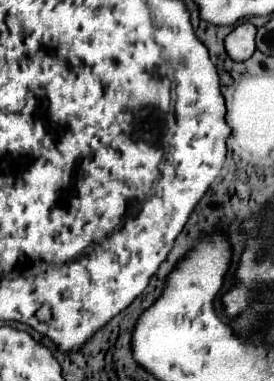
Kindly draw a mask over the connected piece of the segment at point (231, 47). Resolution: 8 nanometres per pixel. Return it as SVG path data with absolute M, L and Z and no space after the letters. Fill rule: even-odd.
M240 24L236 26L224 40L224 48L226 48L226 54L234 60L234 62L244 62L248 60L254 50L256 50L256 28L252 24Z

